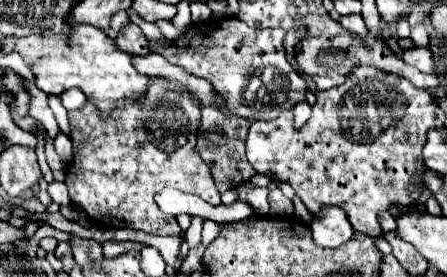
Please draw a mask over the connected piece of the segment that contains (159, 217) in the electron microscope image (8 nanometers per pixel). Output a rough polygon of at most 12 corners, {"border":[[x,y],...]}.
{"border":[[153,78],[107,120],[69,112],[65,184],[89,220],[181,232],[165,186],[221,204],[199,104]]}

